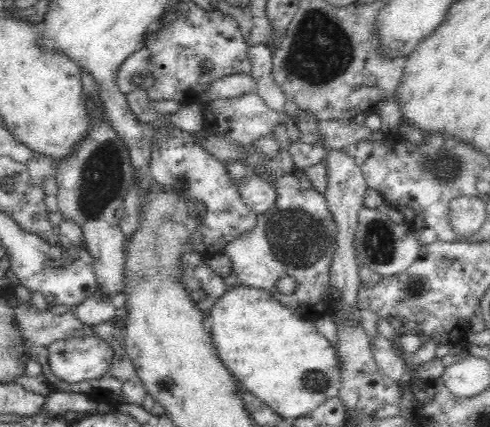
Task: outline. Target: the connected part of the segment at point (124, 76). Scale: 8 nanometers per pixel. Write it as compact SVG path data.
M146 47L127 56L117 72L119 90L127 95L136 89L146 89L154 84L154 75L150 73L150 53Z

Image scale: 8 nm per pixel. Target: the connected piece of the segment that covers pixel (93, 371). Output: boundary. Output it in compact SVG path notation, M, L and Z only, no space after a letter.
M94 335L71 337L48 347L48 364L52 373L68 382L98 379L106 375L113 361L113 348Z

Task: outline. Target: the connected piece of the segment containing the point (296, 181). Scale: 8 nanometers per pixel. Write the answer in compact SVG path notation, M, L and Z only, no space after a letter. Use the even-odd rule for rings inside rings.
M300 172L281 176L274 184L276 202L270 210L257 214L256 226L231 240L223 248L232 262L232 272L224 278L227 289L236 286L258 288L273 295L282 305L306 319L323 318L333 309L333 298L328 266L336 250L338 225L329 211L325 195L312 186L302 184ZM282 274L296 279L296 290L283 294L277 290L276 280Z

